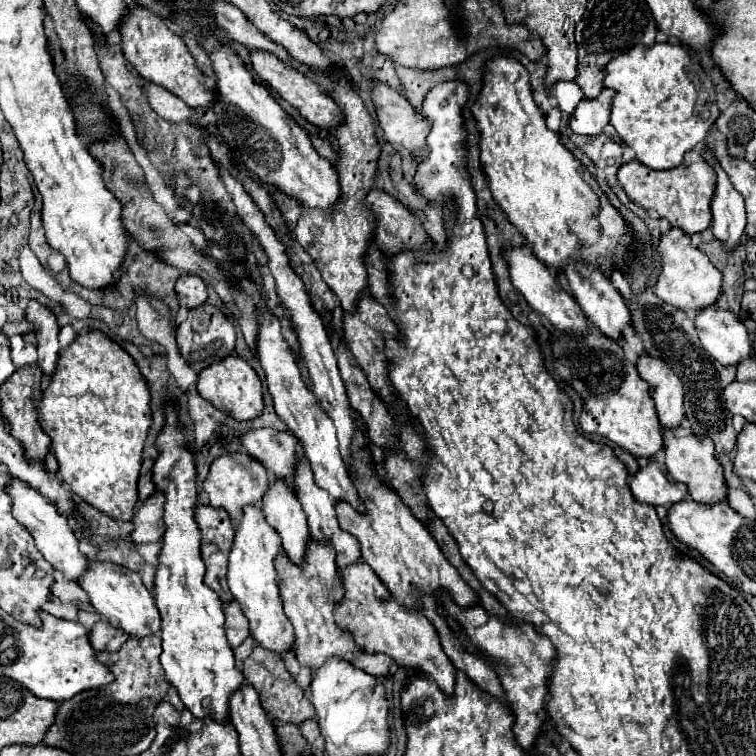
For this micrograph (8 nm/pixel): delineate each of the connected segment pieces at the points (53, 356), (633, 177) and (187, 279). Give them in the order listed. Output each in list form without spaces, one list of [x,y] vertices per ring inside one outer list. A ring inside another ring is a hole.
[[[36,300],[28,304],[28,320],[36,328],[38,338],[38,364],[46,378],[50,378],[56,370],[60,344],[58,344],[58,324],[56,314],[44,306],[40,306]]]
[[[700,146],[690,150],[684,156],[684,164],[672,170],[652,170],[638,160],[632,160],[618,170],[618,180],[632,202],[646,210],[654,210],[662,218],[668,218],[672,226],[682,228],[686,234],[704,232],[712,222],[710,202],[716,190],[716,172],[704,160]]]
[[[182,274],[178,278],[174,290],[178,294],[180,306],[186,306],[186,308],[196,308],[196,306],[204,304],[206,298],[208,298],[206,284],[194,274]]]

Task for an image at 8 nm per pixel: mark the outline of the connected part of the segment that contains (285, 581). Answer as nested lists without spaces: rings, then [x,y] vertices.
[[[316,540],[308,542],[308,554],[306,554],[306,564],[304,568],[292,568],[290,560],[286,556],[280,556],[278,560],[278,574],[282,576],[282,600],[284,600],[284,612],[288,620],[294,626],[294,632],[298,636],[298,648],[296,648],[296,658],[302,666],[308,666],[312,670],[318,670],[324,666],[332,656],[338,656],[352,666],[372,674],[374,678],[382,680],[390,676],[390,666],[392,660],[388,656],[362,656],[358,648],[354,648],[354,640],[338,628],[334,622],[334,608],[344,596],[344,588],[336,580],[336,564],[334,564],[334,550],[330,544],[318,544]]]

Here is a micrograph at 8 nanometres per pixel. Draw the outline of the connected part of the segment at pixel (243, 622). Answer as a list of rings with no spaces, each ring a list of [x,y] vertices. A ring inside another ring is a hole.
[[[230,602],[226,608],[224,608],[224,614],[226,614],[226,636],[228,636],[228,642],[232,648],[238,648],[246,636],[250,634],[248,632],[248,620],[244,616],[244,612],[240,612],[240,606],[234,602]]]

